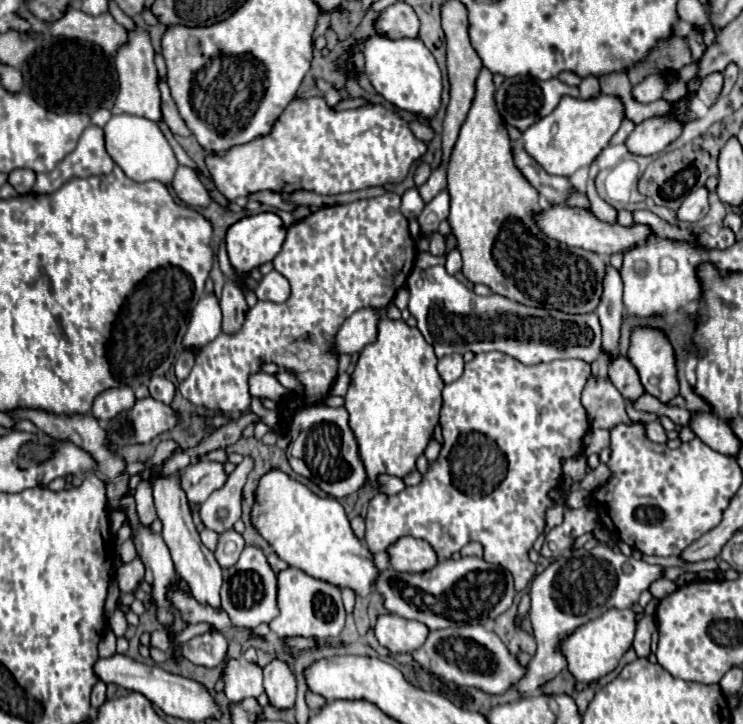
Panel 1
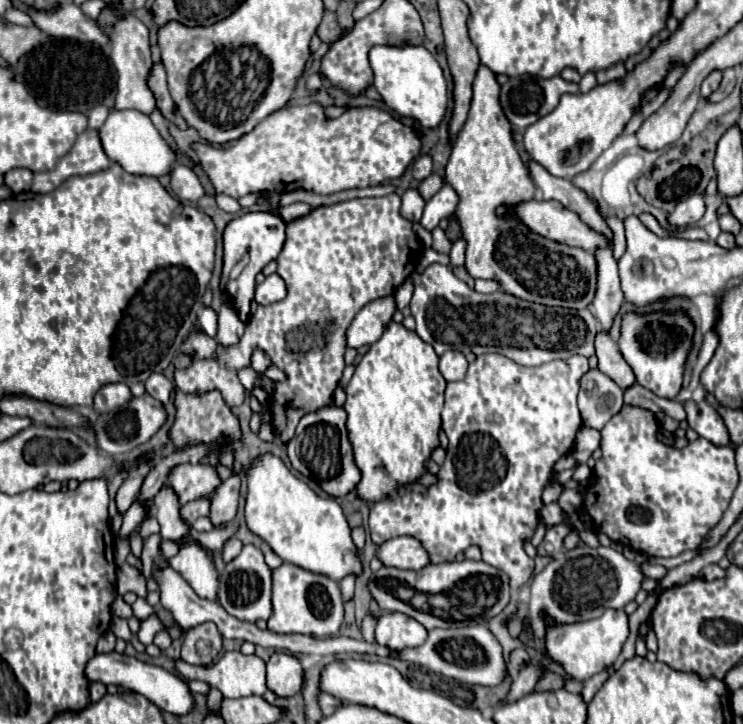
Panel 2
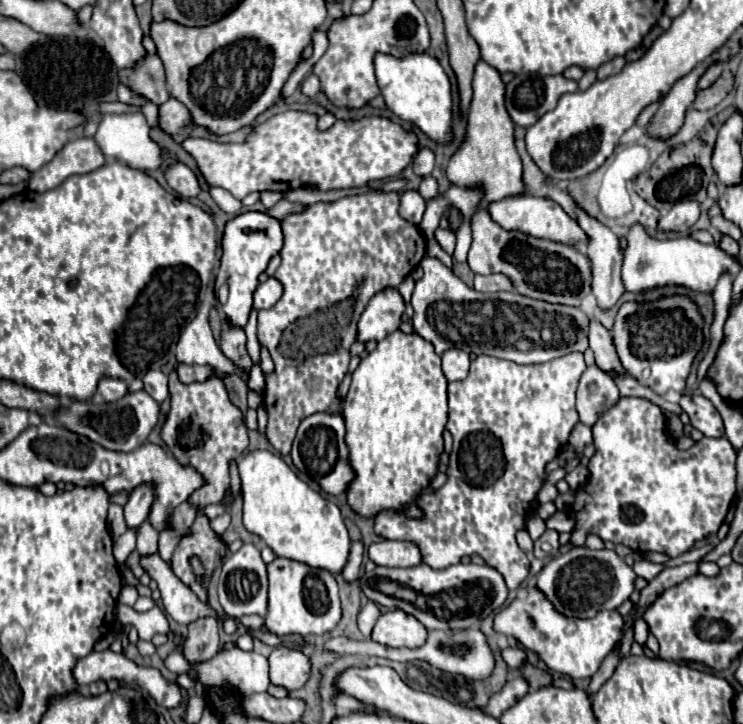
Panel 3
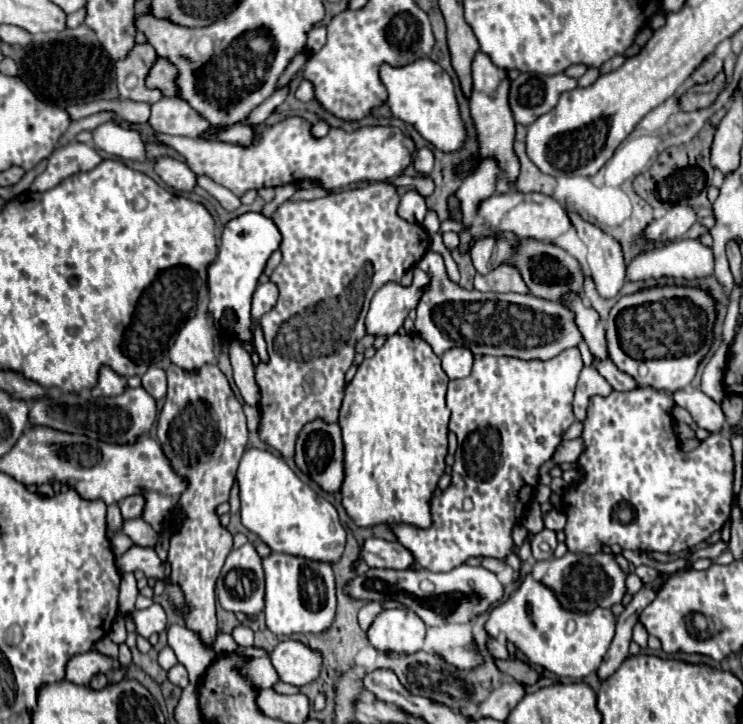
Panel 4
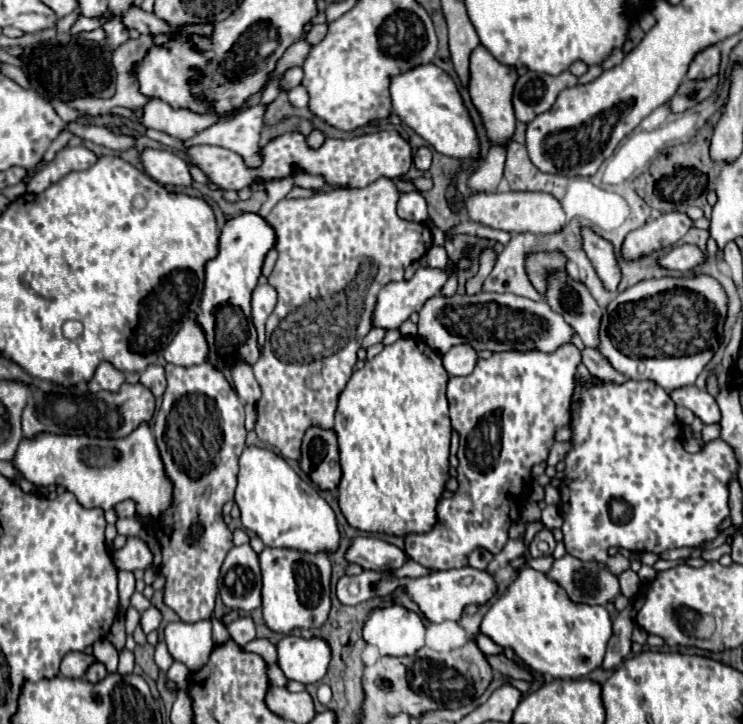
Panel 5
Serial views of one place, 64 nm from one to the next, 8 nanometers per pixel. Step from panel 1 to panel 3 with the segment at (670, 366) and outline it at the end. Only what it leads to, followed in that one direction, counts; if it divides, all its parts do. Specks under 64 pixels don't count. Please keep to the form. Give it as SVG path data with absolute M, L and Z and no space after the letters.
M672 296L642 306L626 302L618 310L612 338L622 366L640 380L640 384L658 394L666 394L668 390L682 392L692 360L702 348L702 316L698 306L686 296Z

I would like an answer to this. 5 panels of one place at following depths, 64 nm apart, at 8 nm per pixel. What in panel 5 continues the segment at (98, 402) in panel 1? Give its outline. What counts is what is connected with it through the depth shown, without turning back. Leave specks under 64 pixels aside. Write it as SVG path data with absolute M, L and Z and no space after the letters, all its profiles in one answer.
M102 362L94 374L94 378L90 380L88 388L92 392L100 392L100 390L108 390L108 392L118 392L120 386L124 384L124 372L116 370L110 362Z

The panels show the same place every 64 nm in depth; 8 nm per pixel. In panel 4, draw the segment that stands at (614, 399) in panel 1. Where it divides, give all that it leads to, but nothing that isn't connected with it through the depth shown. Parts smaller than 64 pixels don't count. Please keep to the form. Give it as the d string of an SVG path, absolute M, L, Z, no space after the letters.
M584 368L580 372L580 380L576 386L576 396L574 396L574 414L580 422L586 420L586 410L588 404L594 396L608 396L612 394L614 388L604 380L604 376L600 376L600 372L596 372L596 368Z

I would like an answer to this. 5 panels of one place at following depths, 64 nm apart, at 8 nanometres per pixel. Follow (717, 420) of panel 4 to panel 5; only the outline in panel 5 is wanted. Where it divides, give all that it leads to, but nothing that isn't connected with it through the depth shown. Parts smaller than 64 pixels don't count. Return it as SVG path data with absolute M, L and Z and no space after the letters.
M684 386L678 388L670 394L674 404L686 406L688 410L694 412L702 420L702 424L716 424L720 422L720 408L716 404L716 398L710 396L706 390L696 388L696 386Z

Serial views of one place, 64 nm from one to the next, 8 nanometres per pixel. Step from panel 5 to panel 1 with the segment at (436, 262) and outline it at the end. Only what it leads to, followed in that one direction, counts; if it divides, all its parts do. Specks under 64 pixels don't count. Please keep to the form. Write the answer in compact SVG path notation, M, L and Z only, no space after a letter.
M430 266L426 270L414 268L408 276L408 290L408 310L418 320L418 330L438 358L498 350L514 356L522 364L552 362L556 358L580 358L592 364L602 350L602 328L596 314L576 316L558 310L530 308L498 294L476 296L450 276L444 266Z

